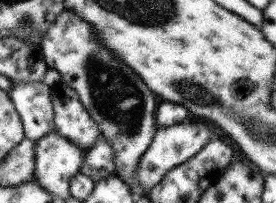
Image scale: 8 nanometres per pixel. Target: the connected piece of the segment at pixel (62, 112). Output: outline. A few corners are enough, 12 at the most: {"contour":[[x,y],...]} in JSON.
{"contour":[[62,81],[51,88],[56,132],[82,149],[101,129]]}

